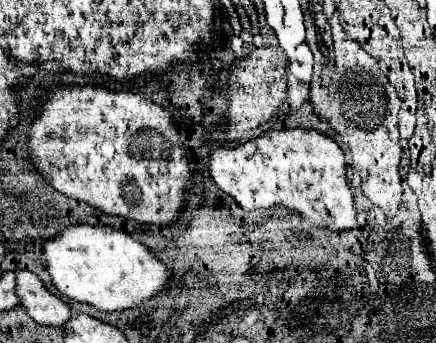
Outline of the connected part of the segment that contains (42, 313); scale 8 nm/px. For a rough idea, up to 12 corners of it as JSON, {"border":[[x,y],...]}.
{"border":[[29,270],[17,296],[37,324],[63,326],[71,308]]}

